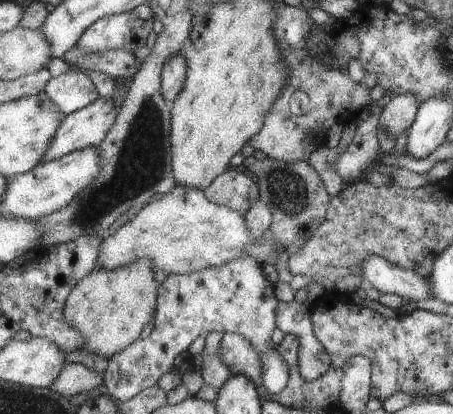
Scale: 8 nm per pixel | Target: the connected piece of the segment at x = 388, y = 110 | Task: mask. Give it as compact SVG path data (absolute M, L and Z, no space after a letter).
M396 94L383 106L378 115L377 128L386 132L390 138L396 139L400 132L404 132L413 123L418 105L412 94Z

